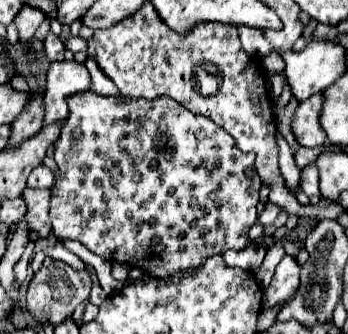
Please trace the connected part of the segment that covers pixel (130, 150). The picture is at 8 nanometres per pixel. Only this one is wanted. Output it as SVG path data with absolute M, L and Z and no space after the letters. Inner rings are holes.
M88 91L86 95L74 95L68 99L70 115L62 127L62 133L58 141L54 143L54 161L58 163L60 175L52 187L52 207L50 207L50 219L54 227L54 235L60 239L72 239L80 241L84 247L88 247L92 253L100 255L106 261L118 261L132 267L144 269L146 275L154 279L170 279L174 275L188 275L196 269L200 269L208 257L222 255L228 249L244 249L248 245L248 231L256 223L258 213L256 205L260 199L260 187L262 179L256 171L256 155L242 153L232 135L228 135L222 127L216 127L210 119L204 119L202 115L190 113L184 105L176 103L174 99L160 97L160 99L120 99L120 97L100 97L94 91Z

